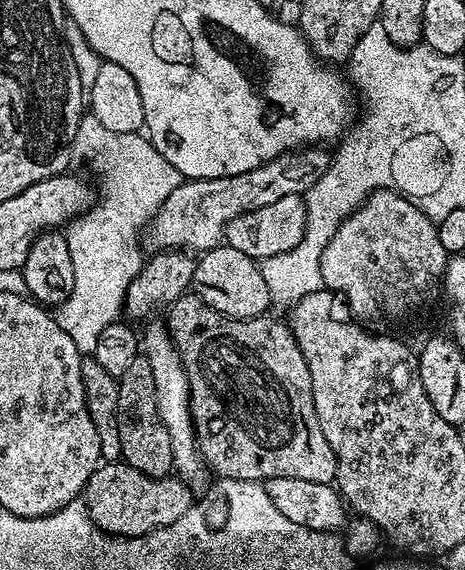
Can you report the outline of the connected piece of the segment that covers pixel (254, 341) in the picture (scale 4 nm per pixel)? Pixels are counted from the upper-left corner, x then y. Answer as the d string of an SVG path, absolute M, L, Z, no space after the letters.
M194 293L170 304L165 326L175 342L189 381L191 420L203 462L223 479L296 479L334 484L335 454L321 433L313 405L309 365L282 318L234 319L215 311Z

